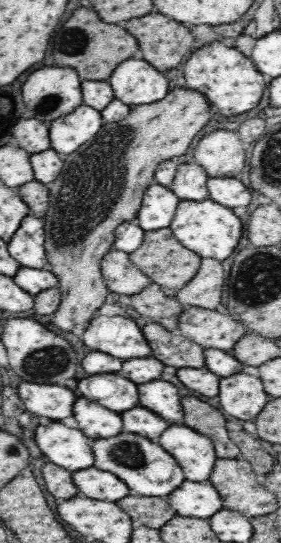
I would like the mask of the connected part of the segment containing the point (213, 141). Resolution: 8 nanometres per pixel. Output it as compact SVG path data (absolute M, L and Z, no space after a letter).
M221 130L207 133L195 147L195 162L210 177L237 176L245 168L245 148L237 130Z

